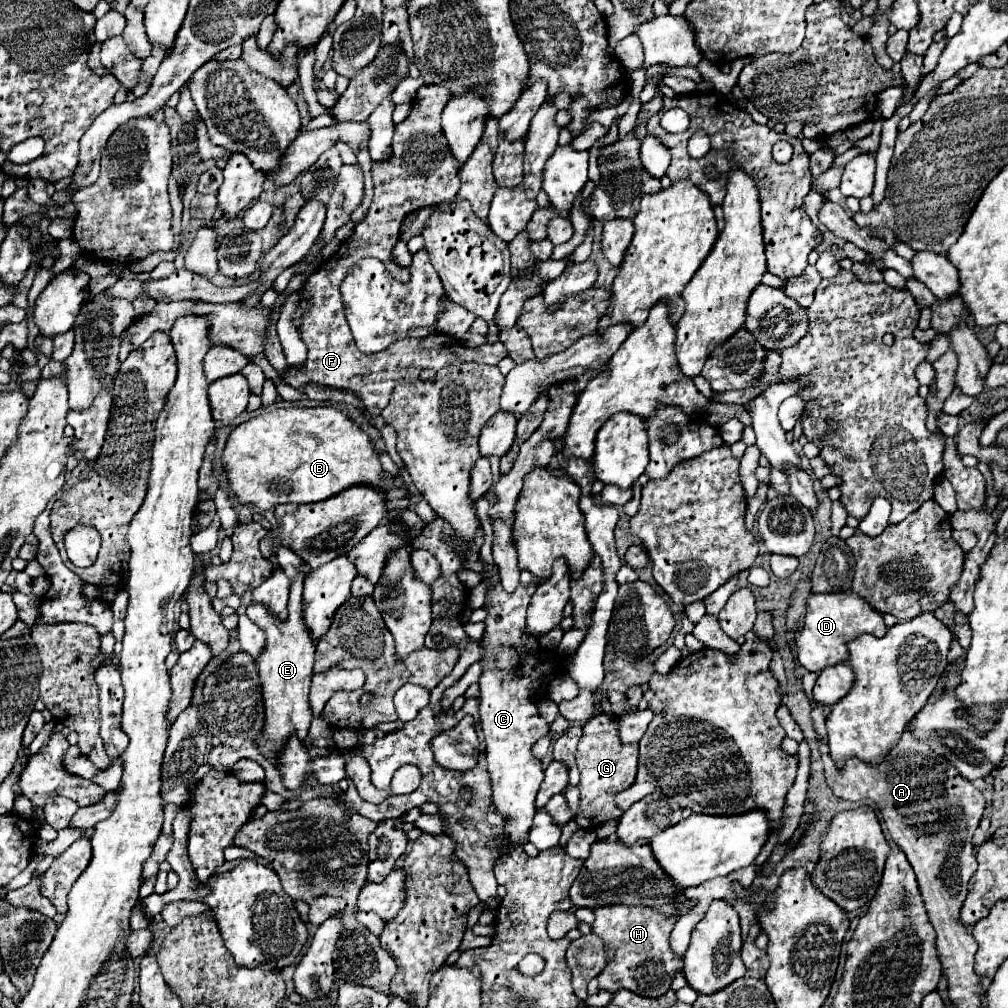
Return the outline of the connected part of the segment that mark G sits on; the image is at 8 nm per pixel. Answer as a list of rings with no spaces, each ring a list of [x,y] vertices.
[[[599,713],[589,723],[583,725],[583,737],[579,741],[577,749],[577,767],[581,771],[579,781],[579,811],[575,815],[575,821],[583,829],[595,829],[599,823],[609,819],[619,819],[623,811],[615,803],[615,795],[619,791],[625,791],[633,785],[637,775],[637,759],[639,759],[639,745],[623,745],[619,739],[619,725],[613,717]]]

